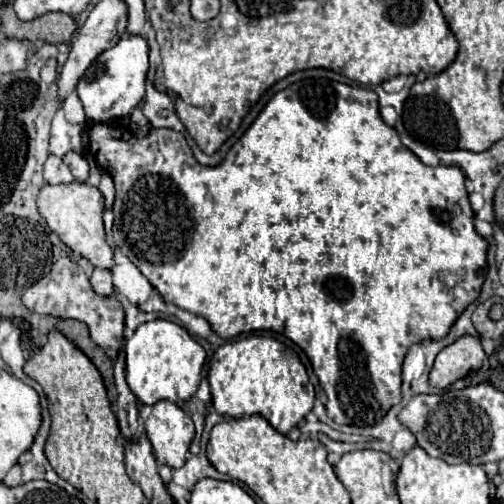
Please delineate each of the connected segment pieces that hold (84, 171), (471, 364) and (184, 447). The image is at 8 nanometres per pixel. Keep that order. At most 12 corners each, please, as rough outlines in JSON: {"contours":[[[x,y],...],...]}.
{"contours":[[[68,151],[62,157],[76,181],[88,179],[88,161]],[[464,335],[436,355],[430,385],[446,389],[478,371],[486,353]],[[172,401],[142,405],[158,463],[178,469],[194,439]]]}

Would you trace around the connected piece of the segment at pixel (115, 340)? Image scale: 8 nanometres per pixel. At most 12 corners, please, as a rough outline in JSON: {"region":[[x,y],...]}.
{"region":[[58,259],[24,291],[36,313],[88,323],[110,359],[124,309],[98,297],[76,261]]}

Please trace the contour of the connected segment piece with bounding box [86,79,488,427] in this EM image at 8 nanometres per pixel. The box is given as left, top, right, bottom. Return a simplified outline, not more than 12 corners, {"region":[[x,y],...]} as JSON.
{"region":[[306,79],[216,167],[94,123],[114,247],[336,423],[480,295],[456,165]]}

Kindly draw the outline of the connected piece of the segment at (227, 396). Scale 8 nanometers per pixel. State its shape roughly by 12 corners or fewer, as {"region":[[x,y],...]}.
{"region":[[248,335],[216,349],[208,383],[224,417],[278,433],[314,405],[298,353]]}

